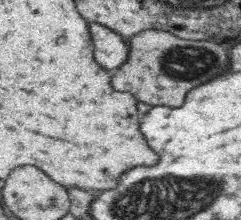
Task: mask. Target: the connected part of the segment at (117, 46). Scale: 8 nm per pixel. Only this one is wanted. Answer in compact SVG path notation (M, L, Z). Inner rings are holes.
M89 23L94 60L102 69L112 72L118 69L128 58L126 38L112 29L98 23Z

